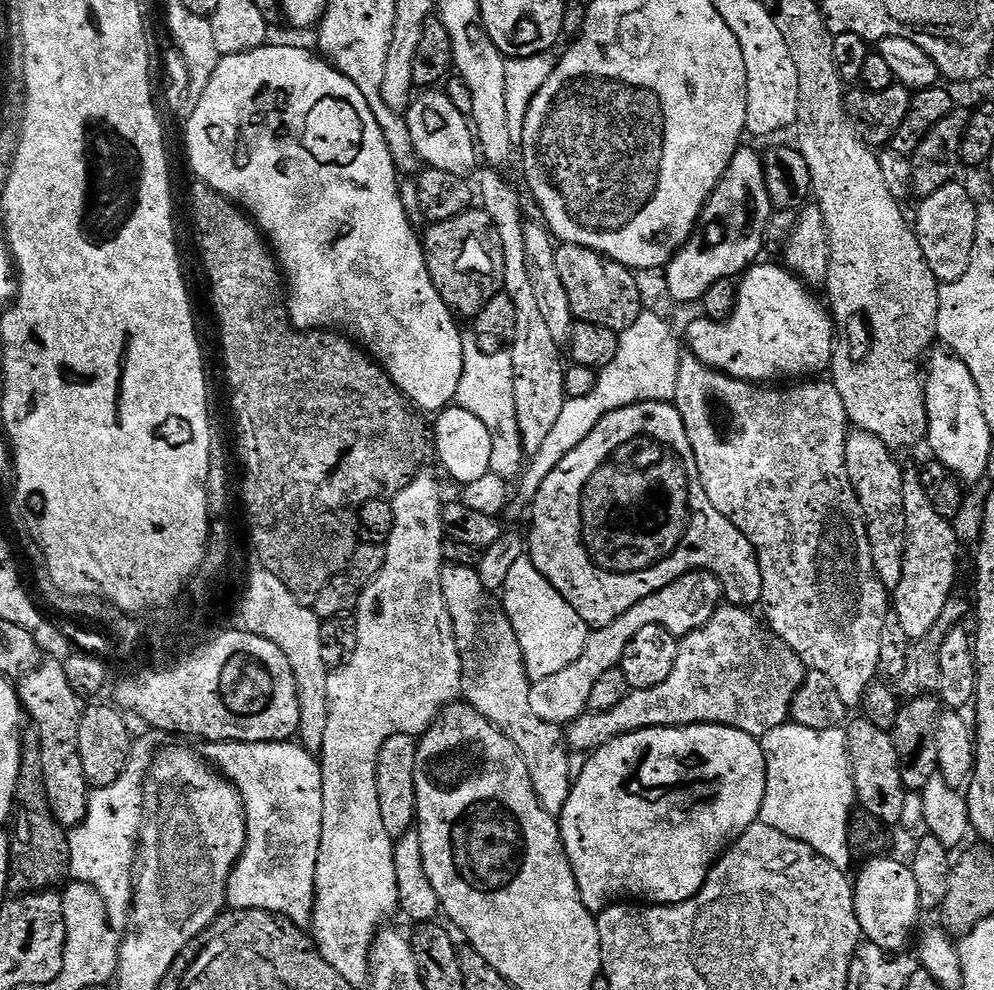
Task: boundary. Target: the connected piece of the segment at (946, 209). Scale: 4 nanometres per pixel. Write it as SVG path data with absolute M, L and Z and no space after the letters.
M956 180L940 187L934 194L923 197L917 206L914 231L927 265L939 283L952 284L966 272L972 255L977 214L977 205L974 206L965 188Z

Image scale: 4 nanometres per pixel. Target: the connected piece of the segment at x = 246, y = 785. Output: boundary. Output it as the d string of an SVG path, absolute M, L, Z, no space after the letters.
M227 741L222 744L209 743L207 745L209 761L218 765L219 771L240 792L241 802L244 804L244 818L248 823L248 837L244 853L240 855L240 860L236 864L236 869L232 871L232 876L228 879L228 904L232 908L257 908L273 912L276 916L284 916L290 922L294 922L299 928L311 929L312 914L316 902L316 867L318 866L318 846L322 842L322 776L317 757L312 756L304 748L299 748L296 742L281 742L279 744L243 744L242 742Z

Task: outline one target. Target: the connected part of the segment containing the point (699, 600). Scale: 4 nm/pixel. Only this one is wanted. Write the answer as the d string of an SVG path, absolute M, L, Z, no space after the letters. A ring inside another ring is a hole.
M696 574L675 580L670 586L650 594L650 598L642 598L642 602L630 606L630 610L626 610L626 614L610 622L610 626L595 629L589 635L580 657L570 662L566 670L558 670L558 674L550 674L550 678L537 680L529 687L528 698L534 718L561 726L567 726L577 720L587 709L590 693L594 691L598 678L602 678L602 674L619 665L622 654L626 650L626 642L630 642L630 638L634 638L634 634L642 630L642 626L647 624L662 626L671 636L677 638L703 626L708 620L709 613L718 604L711 586L704 584L703 579L705 580L703 575Z

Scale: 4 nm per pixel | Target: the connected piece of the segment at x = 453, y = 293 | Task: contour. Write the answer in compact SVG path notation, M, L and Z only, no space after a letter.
M469 210L463 216L455 216L446 222L428 224L428 233L423 233L422 236L424 267L431 287L453 313L468 318L475 318L494 294L493 289L488 289L492 280L488 277L487 264L491 262L492 256L484 249L480 220L474 213L475 211Z

